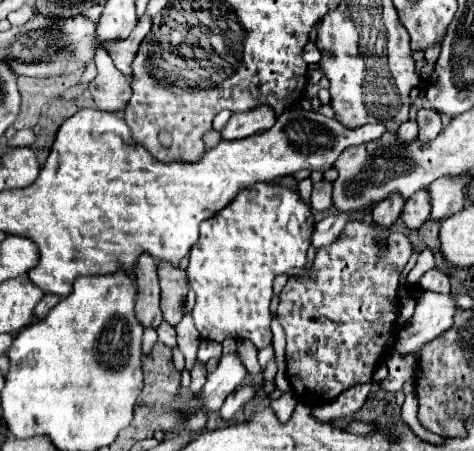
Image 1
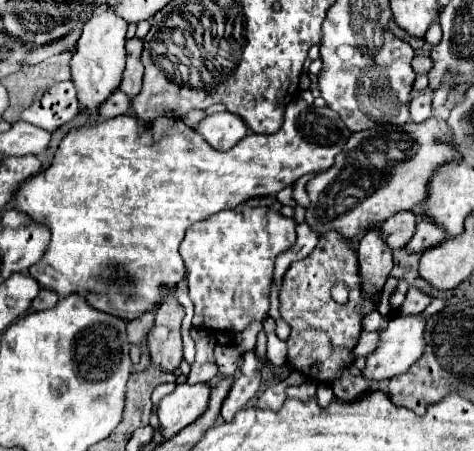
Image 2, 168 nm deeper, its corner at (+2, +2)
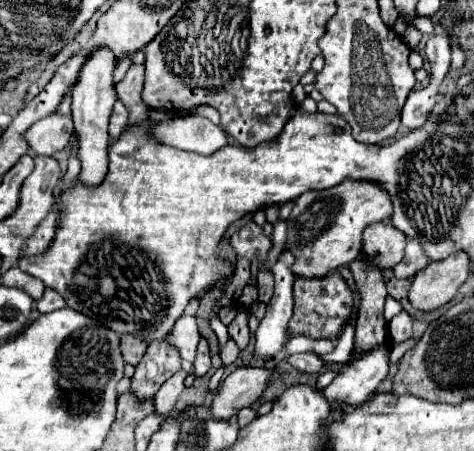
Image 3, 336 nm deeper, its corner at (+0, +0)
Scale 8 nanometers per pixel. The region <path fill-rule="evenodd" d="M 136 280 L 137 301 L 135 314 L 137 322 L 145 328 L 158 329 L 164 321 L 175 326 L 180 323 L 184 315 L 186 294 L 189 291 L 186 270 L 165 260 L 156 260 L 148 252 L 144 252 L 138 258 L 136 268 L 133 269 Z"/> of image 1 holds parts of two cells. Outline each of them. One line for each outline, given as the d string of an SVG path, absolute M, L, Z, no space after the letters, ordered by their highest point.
M144 252L139 256L136 268L132 272L137 287L135 314L137 322L145 328L158 329L160 323L163 322L158 265L156 258Z
M159 260L157 274L161 288L161 311L169 325L180 323L184 315L186 294L189 291L186 270Z

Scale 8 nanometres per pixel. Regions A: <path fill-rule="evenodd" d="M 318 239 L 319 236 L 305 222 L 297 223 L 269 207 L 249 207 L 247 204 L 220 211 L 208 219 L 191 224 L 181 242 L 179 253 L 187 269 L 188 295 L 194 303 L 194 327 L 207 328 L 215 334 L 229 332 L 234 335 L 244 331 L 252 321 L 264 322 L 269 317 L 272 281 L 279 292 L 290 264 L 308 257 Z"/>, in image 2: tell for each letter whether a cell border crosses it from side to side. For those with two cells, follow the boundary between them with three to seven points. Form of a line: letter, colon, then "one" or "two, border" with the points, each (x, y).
A: two, border (298, 223), (294, 229), (296, 239), (292, 246), (281, 251), (274, 260), (273, 279)

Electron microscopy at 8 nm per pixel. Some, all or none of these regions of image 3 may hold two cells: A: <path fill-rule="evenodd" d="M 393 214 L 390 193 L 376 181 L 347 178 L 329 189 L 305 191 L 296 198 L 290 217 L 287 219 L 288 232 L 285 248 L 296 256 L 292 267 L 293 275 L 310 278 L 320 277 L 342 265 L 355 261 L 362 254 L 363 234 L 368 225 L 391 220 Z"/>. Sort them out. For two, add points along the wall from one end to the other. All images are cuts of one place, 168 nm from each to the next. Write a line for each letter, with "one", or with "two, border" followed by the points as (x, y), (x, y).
A: one

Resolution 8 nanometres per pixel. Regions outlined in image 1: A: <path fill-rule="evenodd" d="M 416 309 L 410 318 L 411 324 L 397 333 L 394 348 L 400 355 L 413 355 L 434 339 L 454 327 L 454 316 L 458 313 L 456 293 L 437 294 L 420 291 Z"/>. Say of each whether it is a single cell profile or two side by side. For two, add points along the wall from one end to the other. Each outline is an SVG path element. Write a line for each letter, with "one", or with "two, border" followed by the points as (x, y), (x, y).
A: one

